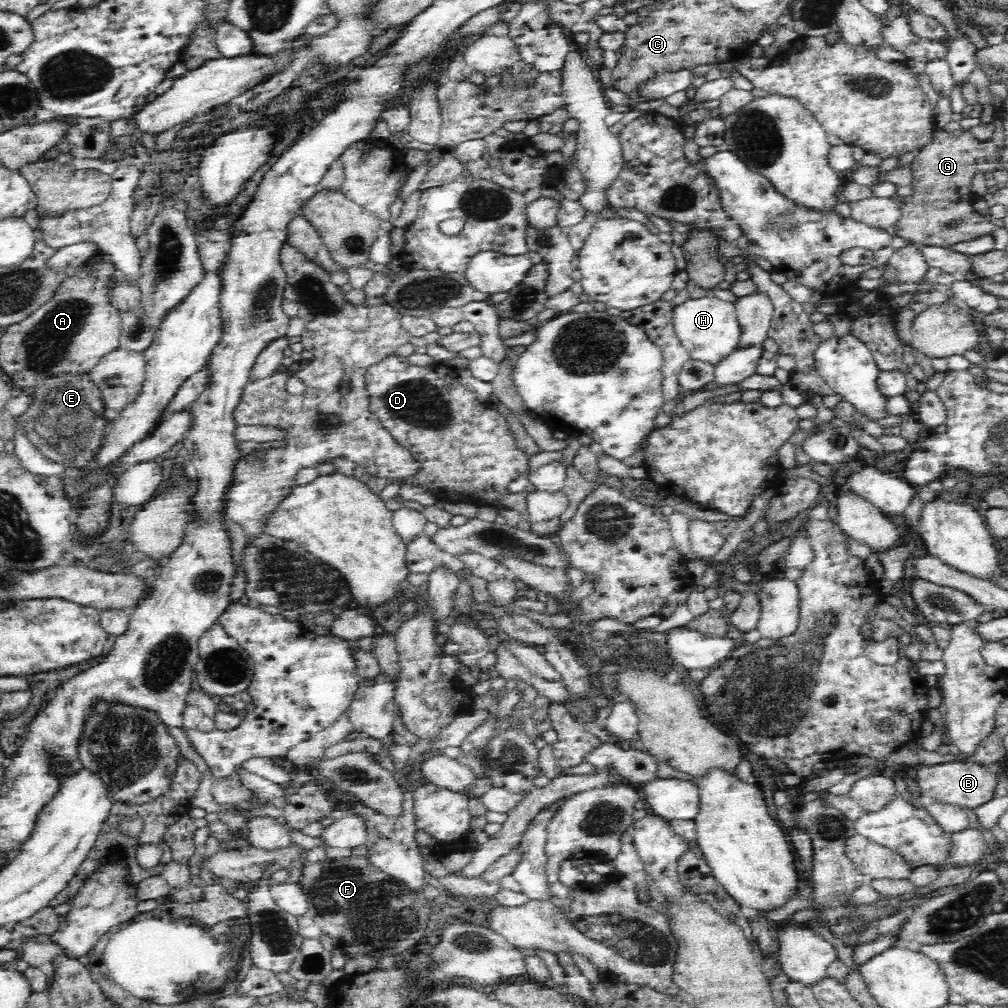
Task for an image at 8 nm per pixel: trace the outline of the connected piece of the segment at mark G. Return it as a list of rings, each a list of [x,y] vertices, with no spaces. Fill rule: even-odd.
[[[936,130],[932,140],[923,146],[911,162],[912,192],[899,198],[901,218],[891,231],[912,244],[940,245],[949,248],[962,242],[992,234],[996,226],[972,210],[978,197],[972,192],[972,178],[978,172],[987,173],[997,169],[998,147],[992,139],[980,141],[969,131],[946,132]]]

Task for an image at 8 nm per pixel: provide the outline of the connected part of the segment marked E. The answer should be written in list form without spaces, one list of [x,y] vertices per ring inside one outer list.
[[[54,373],[47,376],[40,384],[26,389],[31,399],[27,404],[26,410],[20,415],[13,418],[13,423],[17,428],[21,428],[21,432],[32,443],[32,446],[48,460],[55,462],[64,468],[86,468],[88,464],[92,464],[98,456],[98,452],[102,450],[108,432],[106,430],[108,424],[112,425],[112,420],[104,416],[106,405],[102,398],[102,393],[98,389],[98,385],[94,383],[88,373]]]

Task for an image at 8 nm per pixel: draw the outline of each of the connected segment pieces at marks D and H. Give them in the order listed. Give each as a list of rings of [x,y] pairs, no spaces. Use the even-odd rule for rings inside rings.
[[[392,356],[366,372],[365,387],[369,409],[379,426],[392,436],[398,446],[405,448],[417,462],[417,469],[409,477],[400,477],[400,486],[419,486],[450,503],[492,505],[497,496],[508,494],[508,485],[530,466],[530,454],[516,444],[508,420],[492,407],[476,400],[475,395],[460,383],[451,370],[442,366],[414,366],[406,357]]]
[[[710,296],[690,298],[684,304],[675,306],[673,327],[682,346],[689,352],[690,359],[714,366],[725,360],[736,349],[735,346],[741,335],[735,304]]]

